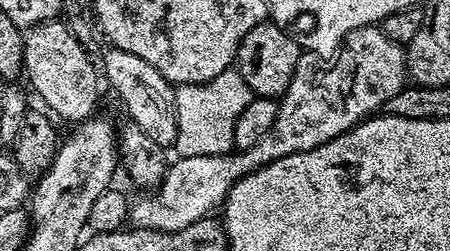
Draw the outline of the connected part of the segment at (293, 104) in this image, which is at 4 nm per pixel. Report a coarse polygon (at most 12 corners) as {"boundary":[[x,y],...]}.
{"boundary":[[350,31],[301,52],[254,147],[177,156],[131,202],[138,229],[205,220],[238,179],[334,140],[406,85],[405,46]]}

